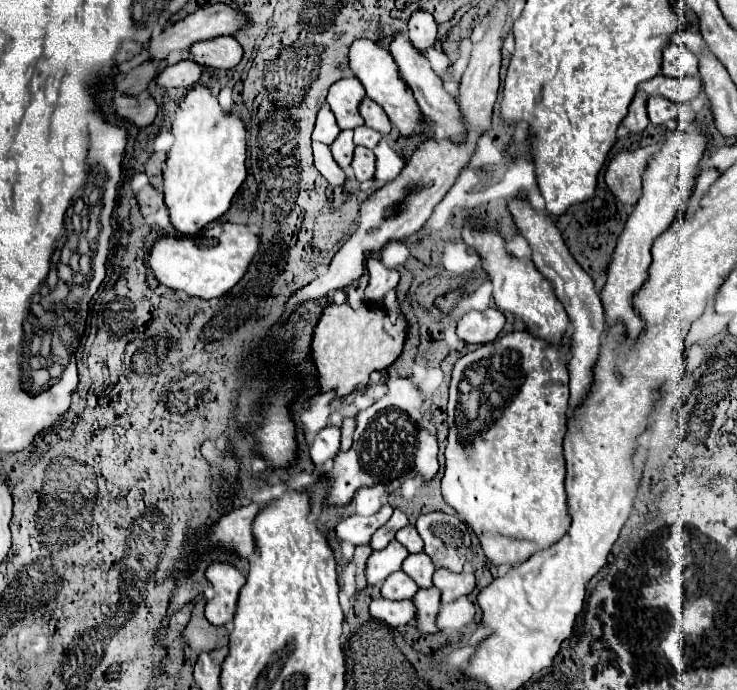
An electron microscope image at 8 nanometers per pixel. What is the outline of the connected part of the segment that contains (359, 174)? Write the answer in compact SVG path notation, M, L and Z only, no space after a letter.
M362 146L355 147L352 167L354 167L354 175L356 175L358 181L372 179L372 175L374 175L374 163L376 163L376 157L374 157L374 153L370 149Z

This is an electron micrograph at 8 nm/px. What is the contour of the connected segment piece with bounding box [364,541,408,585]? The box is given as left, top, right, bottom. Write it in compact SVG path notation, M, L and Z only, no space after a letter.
M390 541L382 551L372 551L366 561L366 581L370 585L380 585L386 575L400 569L402 561L408 557L408 551L398 545L396 541Z

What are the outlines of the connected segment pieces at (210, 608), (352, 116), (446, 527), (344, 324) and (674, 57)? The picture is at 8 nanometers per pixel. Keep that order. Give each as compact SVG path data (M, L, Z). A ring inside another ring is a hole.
M216 559L206 567L206 579L214 587L214 599L206 605L206 619L214 625L224 625L236 611L238 591L246 583L244 575L226 559Z
M356 77L340 79L330 87L328 105L336 115L340 129L354 129L364 123L364 119L358 113L358 105L364 99L364 95L366 91Z
M428 513L418 517L416 531L424 541L424 553L432 559L434 567L446 567L458 573L466 561L470 547L470 529L448 513Z
M348 303L326 307L314 327L310 343L310 361L316 367L316 383L320 391L334 391L336 399L342 399L356 389L364 389L372 371L382 371L398 359L404 339L406 321L402 315L398 315L396 321L390 321L380 307L362 305L358 311L354 311Z
M670 43L662 53L662 75L692 77L698 75L698 57L680 43Z

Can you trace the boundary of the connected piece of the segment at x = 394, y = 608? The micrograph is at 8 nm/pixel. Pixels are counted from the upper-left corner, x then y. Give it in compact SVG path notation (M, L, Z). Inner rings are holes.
M374 599L370 601L370 617L386 623L388 627L398 627L414 621L414 607L410 607L410 599L406 601Z

